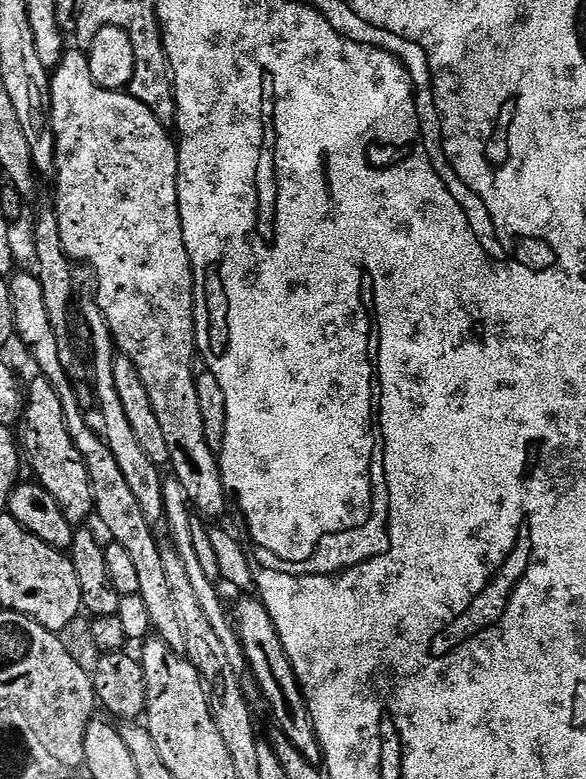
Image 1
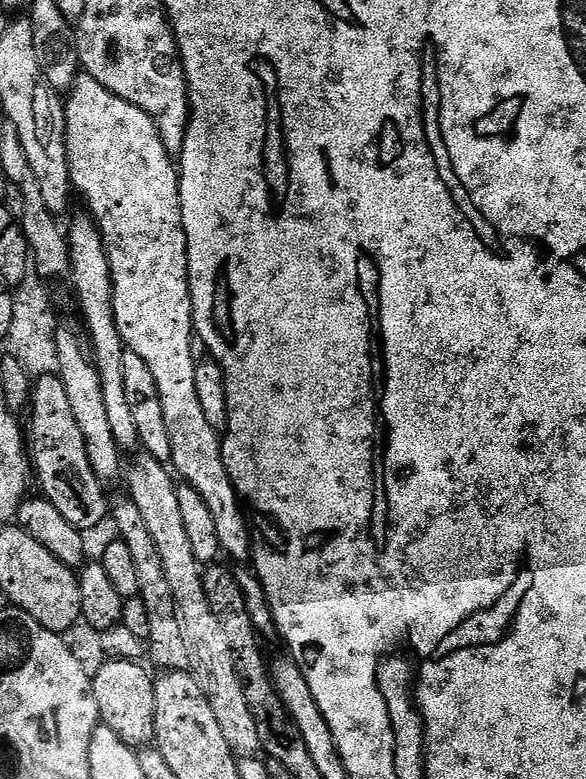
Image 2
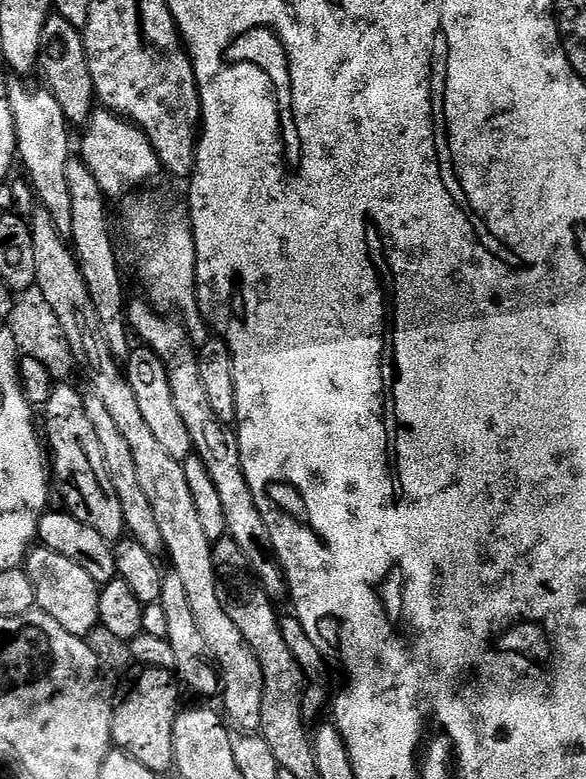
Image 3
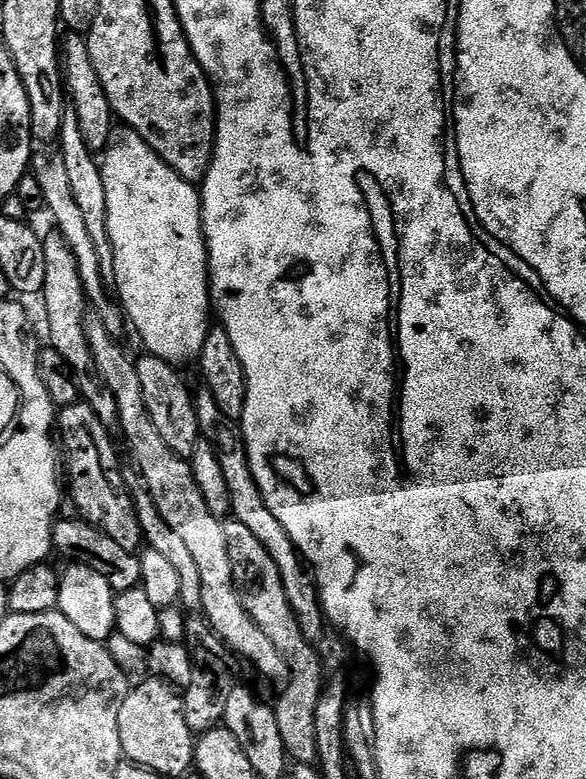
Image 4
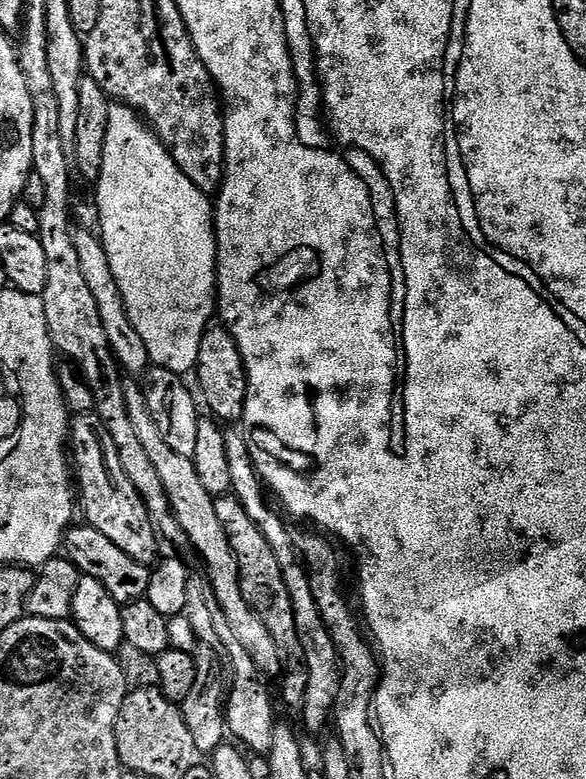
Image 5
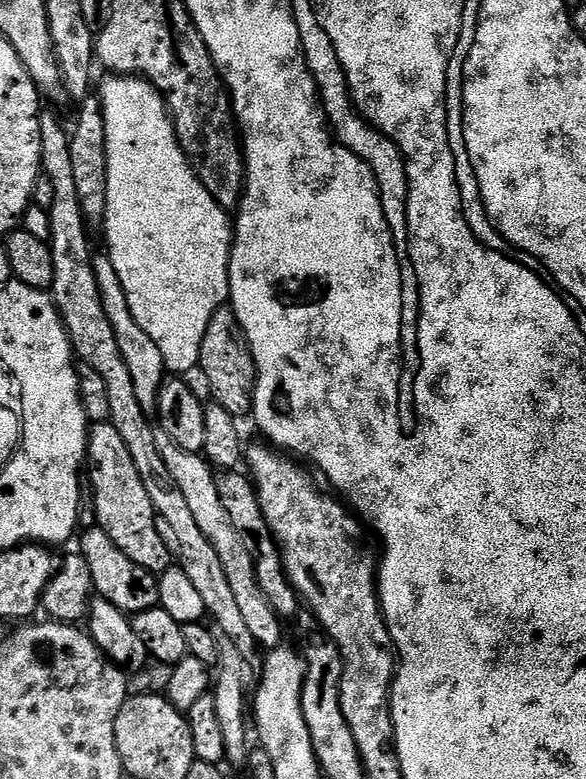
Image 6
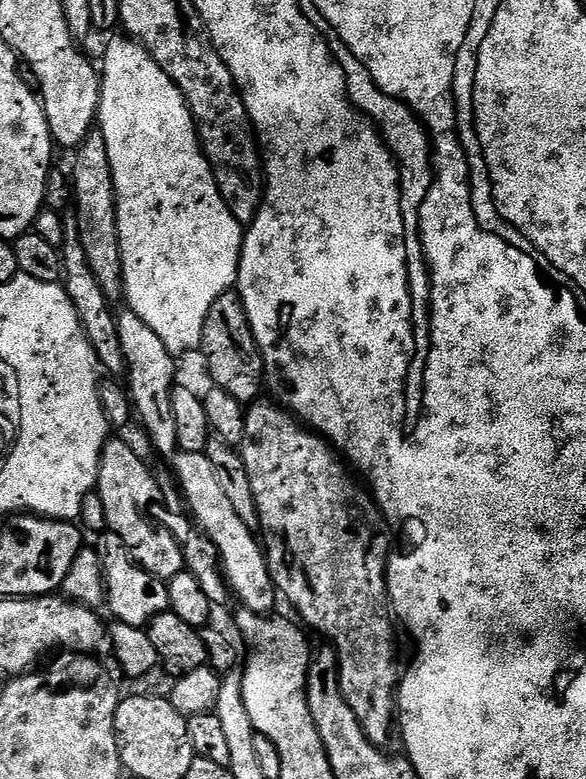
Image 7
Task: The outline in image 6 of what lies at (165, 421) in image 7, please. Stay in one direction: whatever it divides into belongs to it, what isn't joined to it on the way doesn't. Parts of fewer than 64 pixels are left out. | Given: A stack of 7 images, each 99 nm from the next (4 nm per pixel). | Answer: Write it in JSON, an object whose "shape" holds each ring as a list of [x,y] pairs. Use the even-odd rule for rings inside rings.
{"shape":[[[96,254],[92,257],[92,265],[94,266],[94,278],[98,282],[98,294],[102,298],[102,310],[106,310],[106,318],[110,318],[110,326],[114,326],[114,338],[118,338],[118,350],[122,350],[126,370],[130,370],[130,378],[134,381],[134,395],[138,397],[138,402],[144,412],[155,413],[160,397],[160,388],[166,379],[162,353],[158,351],[158,345],[146,335],[146,330],[142,330],[142,326],[138,326],[138,322],[134,322],[134,314],[130,314],[130,302],[126,302],[126,289],[123,288],[118,273],[114,271],[114,262],[110,262],[107,254]]]}

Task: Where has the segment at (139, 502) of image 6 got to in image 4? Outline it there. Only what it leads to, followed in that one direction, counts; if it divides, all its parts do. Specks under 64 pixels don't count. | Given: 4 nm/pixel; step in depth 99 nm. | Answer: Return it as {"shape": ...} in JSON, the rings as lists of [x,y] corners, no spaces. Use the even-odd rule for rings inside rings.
{"shape":[[[86,402],[61,407],[54,428],[62,445],[63,463],[64,460],[68,463],[66,488],[67,491],[68,488],[72,491],[72,500],[80,511],[77,512],[79,519],[110,534],[110,538],[114,538],[114,542],[118,542],[122,550],[139,553],[145,547],[144,535],[129,485],[124,485],[124,476],[120,473],[120,460],[112,445],[113,433],[102,426],[102,422],[98,422],[98,414],[94,414],[94,410]]]}

